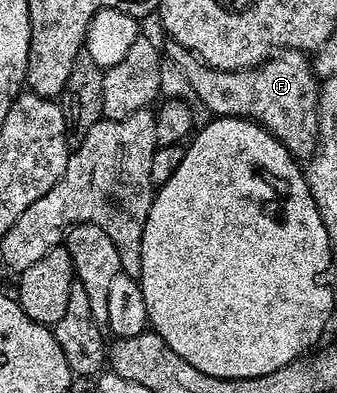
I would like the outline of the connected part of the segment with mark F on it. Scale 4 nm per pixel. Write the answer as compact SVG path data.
M167 39L165 43L165 59L176 65L180 74L184 74L193 99L198 99L210 111L210 114L215 117L239 116L242 120L251 120L264 126L299 162L309 161L310 157L318 151L318 89L320 80L314 74L314 65L308 59L307 53L282 50L267 60L265 64L258 65L257 68L245 68L242 72L225 72L208 67L200 57L194 56L175 40Z

